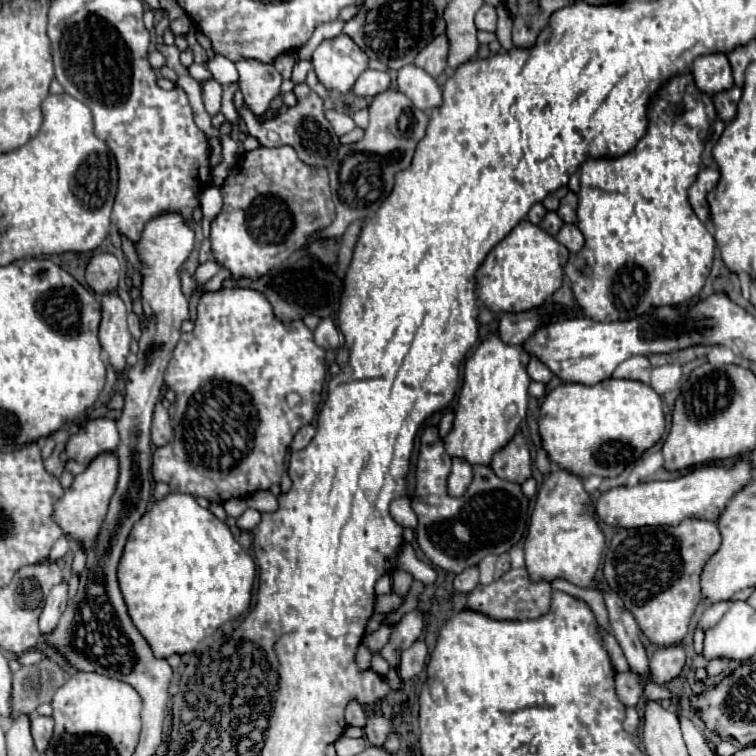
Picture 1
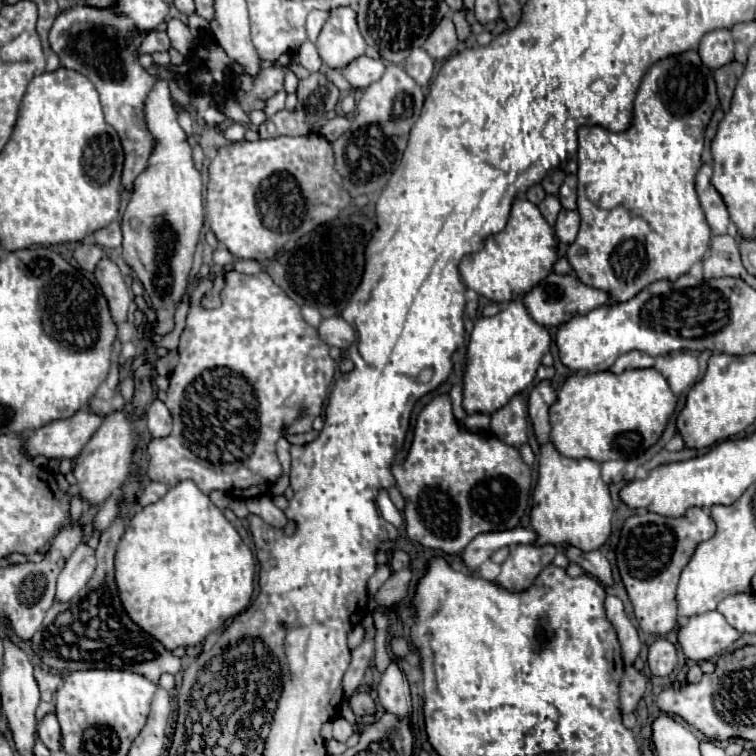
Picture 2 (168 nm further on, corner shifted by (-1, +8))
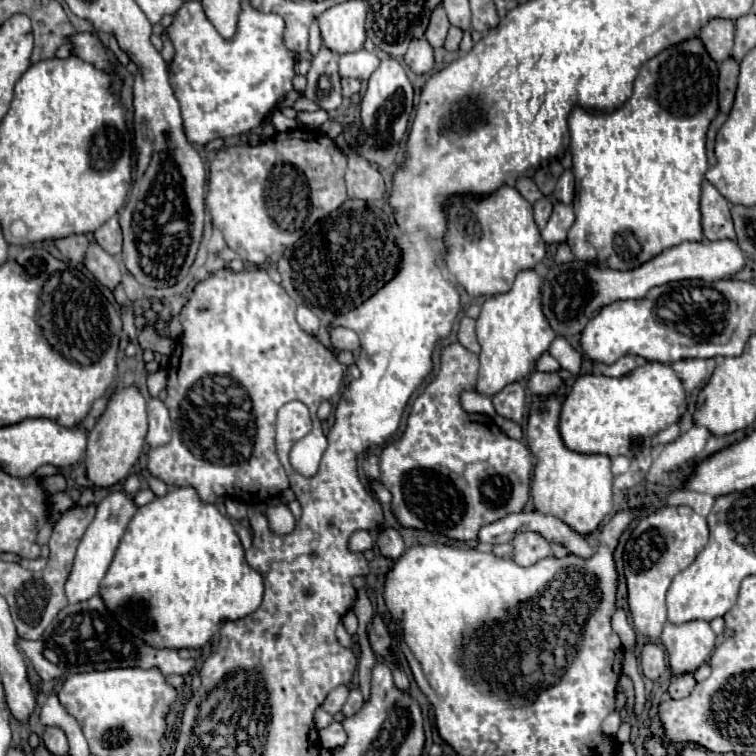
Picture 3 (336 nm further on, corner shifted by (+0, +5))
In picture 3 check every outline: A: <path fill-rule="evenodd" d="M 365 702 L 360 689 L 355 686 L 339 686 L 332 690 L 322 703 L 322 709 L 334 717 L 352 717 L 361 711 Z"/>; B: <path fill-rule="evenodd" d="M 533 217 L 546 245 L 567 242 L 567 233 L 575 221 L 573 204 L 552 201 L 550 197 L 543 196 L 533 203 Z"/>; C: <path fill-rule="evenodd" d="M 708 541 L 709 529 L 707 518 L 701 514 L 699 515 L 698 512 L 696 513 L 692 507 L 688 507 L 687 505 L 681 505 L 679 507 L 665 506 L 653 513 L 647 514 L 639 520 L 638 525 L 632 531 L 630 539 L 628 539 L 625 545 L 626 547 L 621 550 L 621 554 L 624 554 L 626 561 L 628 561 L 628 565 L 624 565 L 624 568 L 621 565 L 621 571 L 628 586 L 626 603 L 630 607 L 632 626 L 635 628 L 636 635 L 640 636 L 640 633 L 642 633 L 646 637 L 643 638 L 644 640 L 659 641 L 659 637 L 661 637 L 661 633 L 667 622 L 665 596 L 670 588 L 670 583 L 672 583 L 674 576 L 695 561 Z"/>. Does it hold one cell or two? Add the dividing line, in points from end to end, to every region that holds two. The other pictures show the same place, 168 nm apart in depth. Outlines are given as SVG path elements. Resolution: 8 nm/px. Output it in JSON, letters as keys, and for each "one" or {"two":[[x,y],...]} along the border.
{"A":{"two":[[350,687],[341,706],[340,714]]},"B":{"two":[[554,201],[547,222],[540,230]]},"C":"one"}

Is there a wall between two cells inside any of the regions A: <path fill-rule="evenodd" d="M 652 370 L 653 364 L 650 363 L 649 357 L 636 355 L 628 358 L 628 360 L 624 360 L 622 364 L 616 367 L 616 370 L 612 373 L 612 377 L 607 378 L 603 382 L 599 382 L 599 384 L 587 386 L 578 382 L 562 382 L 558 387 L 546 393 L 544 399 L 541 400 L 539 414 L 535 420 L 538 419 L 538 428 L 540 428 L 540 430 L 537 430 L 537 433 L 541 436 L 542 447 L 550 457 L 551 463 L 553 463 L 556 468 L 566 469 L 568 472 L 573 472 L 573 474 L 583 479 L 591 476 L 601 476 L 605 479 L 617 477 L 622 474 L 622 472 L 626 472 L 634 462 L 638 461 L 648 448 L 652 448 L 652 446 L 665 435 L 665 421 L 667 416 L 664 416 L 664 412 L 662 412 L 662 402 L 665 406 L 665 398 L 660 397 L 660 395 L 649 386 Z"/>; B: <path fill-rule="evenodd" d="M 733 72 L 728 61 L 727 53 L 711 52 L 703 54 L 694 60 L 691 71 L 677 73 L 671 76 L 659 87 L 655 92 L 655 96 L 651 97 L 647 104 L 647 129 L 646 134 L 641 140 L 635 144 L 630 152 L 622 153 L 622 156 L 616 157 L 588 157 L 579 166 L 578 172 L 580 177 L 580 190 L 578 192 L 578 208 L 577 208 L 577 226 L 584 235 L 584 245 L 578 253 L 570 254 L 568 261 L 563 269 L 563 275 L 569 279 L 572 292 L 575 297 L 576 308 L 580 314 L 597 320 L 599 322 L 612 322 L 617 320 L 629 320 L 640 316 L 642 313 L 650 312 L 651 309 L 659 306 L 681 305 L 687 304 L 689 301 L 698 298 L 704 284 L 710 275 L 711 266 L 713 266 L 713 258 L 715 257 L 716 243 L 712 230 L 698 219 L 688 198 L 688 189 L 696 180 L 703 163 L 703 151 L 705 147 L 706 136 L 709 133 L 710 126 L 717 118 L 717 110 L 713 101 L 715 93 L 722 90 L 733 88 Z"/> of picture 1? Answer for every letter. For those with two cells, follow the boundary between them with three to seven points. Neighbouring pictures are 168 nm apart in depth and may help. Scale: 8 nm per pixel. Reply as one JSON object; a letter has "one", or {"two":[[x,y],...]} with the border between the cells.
{"A":{"two":[[612,377],[635,379],[648,384]]},"B":{"two":[[691,71],[695,83],[712,97]]}}

